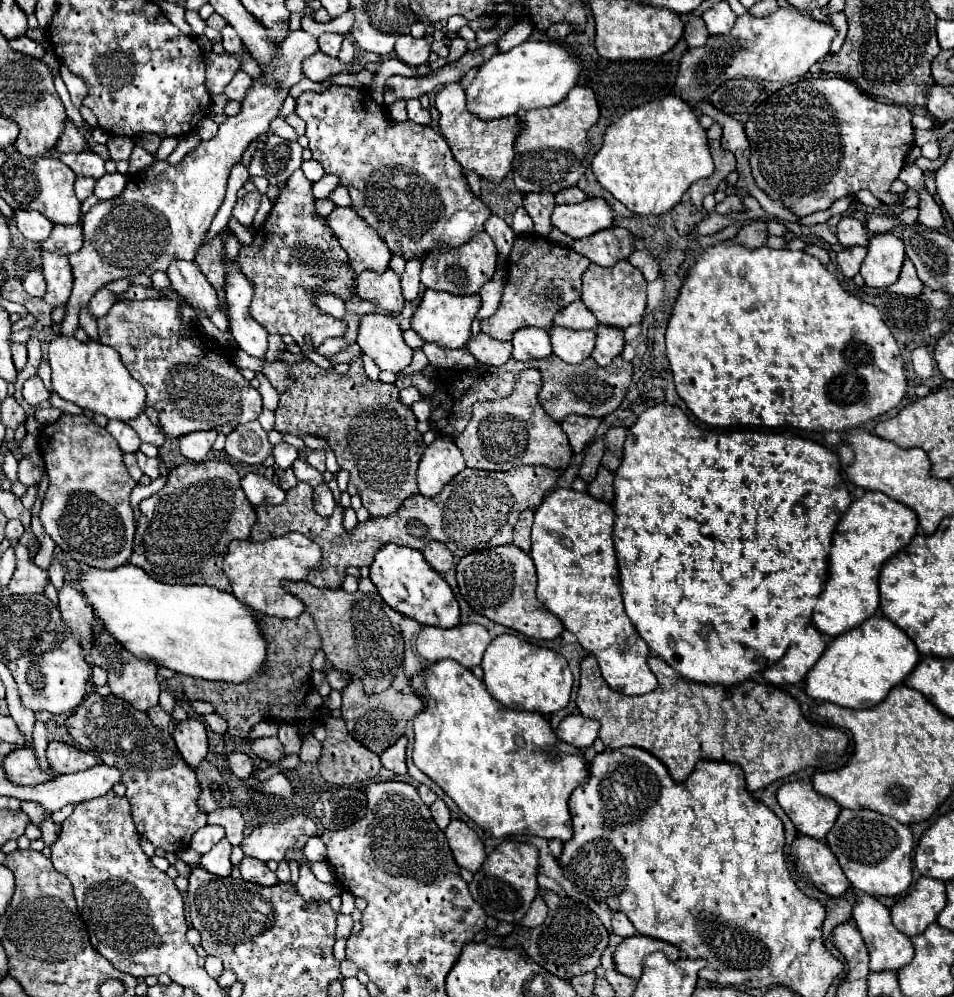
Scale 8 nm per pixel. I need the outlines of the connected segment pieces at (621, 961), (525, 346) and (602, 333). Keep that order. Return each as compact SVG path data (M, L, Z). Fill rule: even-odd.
M634 934L624 938L616 950L614 950L614 964L616 970L628 978L638 980L642 974L642 966L644 966L644 958L656 950L662 950L666 954L668 960L678 960L680 958L680 950L668 942L650 938L650 936L642 936L642 934Z
M520 328L516 330L512 344L514 344L512 358L522 360L522 362L540 360L552 354L550 336L548 336L548 330L544 328Z
M598 326L596 330L596 348L592 358L598 366L608 366L616 356L622 354L624 348L624 332L612 330L612 326Z

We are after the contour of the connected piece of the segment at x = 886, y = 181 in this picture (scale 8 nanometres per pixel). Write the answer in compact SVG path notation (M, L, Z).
M840 76L788 84L760 102L744 124L752 148L752 176L772 200L782 202L800 218L818 210L828 210L834 200L854 196L860 190L870 190L884 204L896 204L898 196L890 192L890 184L898 178L906 154L914 146L914 128L910 120L912 114L906 106L882 104Z

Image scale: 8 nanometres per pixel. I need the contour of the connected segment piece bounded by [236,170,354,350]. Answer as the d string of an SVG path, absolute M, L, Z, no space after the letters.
M296 170L274 202L266 222L256 230L254 242L240 248L236 264L254 284L252 318L270 334L290 334L298 346L312 344L316 350L326 338L344 336L348 326L338 318L322 314L312 304L310 294L330 292L348 302L354 294L354 274L348 266L348 256L340 250L336 238L332 238L332 230L328 230L326 218L316 216L314 200L312 182L302 170Z

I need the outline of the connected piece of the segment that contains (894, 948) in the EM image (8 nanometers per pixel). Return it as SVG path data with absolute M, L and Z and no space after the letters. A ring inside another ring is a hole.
M864 894L852 908L852 918L866 942L866 948L870 952L870 970L882 972L882 970L900 970L914 958L914 946L906 934L902 934L890 918L890 910L880 904L874 896Z

